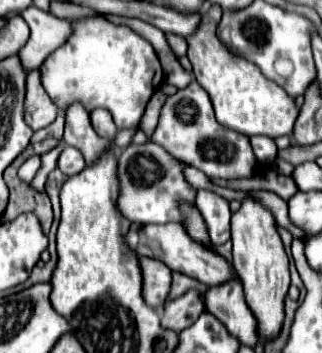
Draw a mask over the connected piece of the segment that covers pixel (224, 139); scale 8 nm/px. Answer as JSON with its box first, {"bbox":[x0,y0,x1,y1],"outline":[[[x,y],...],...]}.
{"bbox":[151,81,261,181],"outline":[[[193,81],[187,89],[181,89],[175,95],[167,97],[151,141],[161,145],[175,159],[197,167],[207,177],[219,177],[227,181],[247,179],[261,169],[261,163],[257,161],[249,145],[249,137],[217,123],[209,95],[201,89],[201,85],[197,85],[197,81]]]}

